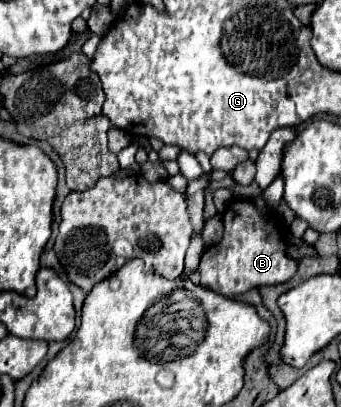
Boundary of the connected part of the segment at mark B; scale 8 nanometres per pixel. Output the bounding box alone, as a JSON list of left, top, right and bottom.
[201,200,297,298]

